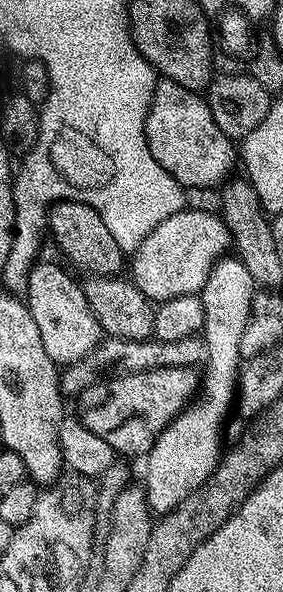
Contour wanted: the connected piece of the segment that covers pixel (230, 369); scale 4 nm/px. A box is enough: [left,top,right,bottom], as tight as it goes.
[145,255,256,515]

